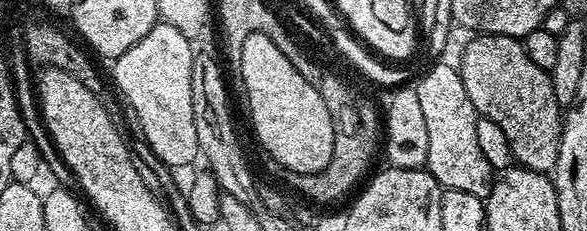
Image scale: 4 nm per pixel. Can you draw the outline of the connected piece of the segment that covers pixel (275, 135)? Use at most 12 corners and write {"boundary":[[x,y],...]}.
{"boundary":[[262,32],[241,84],[257,140],[289,174],[322,172],[327,102]]}

